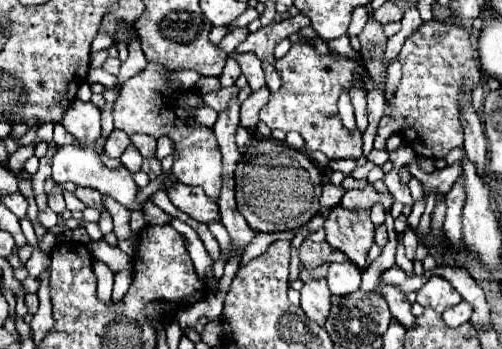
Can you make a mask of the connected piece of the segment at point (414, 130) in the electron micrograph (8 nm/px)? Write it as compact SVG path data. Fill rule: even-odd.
M430 19L404 41L398 61L402 63L402 81L392 101L394 109L386 111L378 123L374 149L384 149L388 137L398 133L416 151L416 155L440 159L464 143L458 97L462 93L472 93L482 85L470 33L458 23Z

